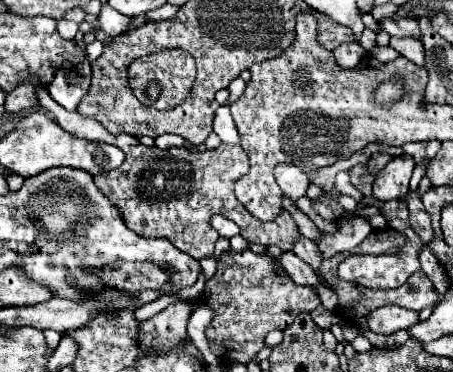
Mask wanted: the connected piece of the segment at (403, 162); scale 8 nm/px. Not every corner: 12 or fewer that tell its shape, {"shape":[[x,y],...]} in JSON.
{"shape":[[391,159],[373,183],[377,201],[409,191],[413,159]]}

